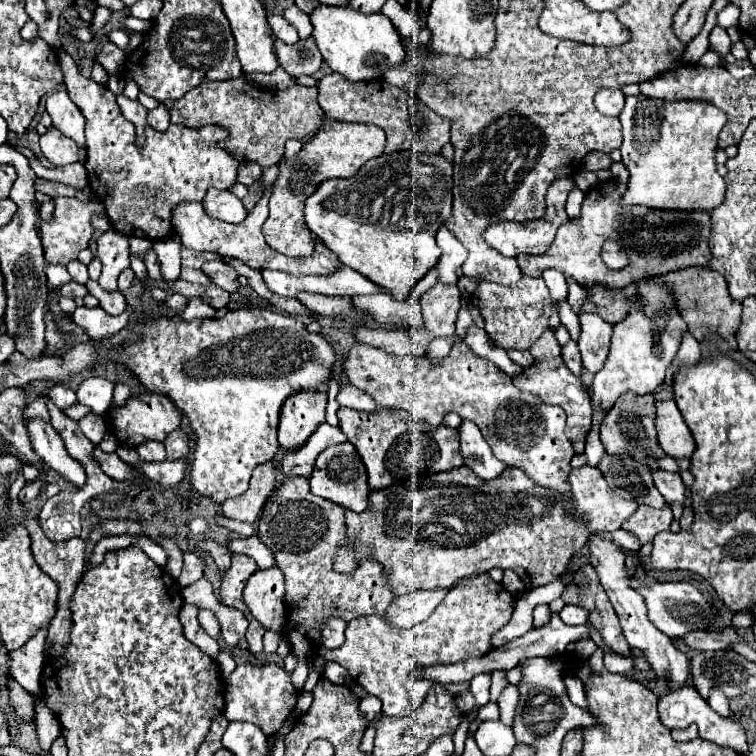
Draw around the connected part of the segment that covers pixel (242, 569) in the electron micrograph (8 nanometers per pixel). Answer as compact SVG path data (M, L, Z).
M233 555L231 557L231 567L229 571L221 573L221 589L219 589L219 599L223 605L239 609L243 615L247 615L247 607L243 605L241 593L247 583L247 579L257 571L255 561L247 555Z

